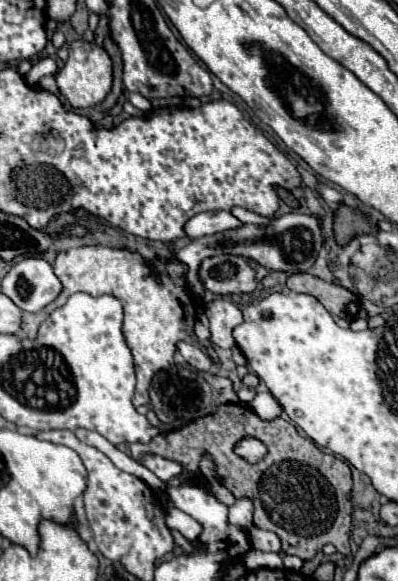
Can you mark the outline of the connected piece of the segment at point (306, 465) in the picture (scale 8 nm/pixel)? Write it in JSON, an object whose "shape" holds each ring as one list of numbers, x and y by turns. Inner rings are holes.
{"shape":[[222,404,214,414,208,414,206,418,198,418,198,420,182,426,180,430,160,434,146,446,132,444,130,450,132,450,134,458,140,458,144,452,154,452,164,458,178,460,182,466,190,468,192,472,198,470,202,454,210,454,216,464,216,470,218,470,218,480,236,498,248,496,254,500,254,506,256,506,254,524,262,530,272,530,280,536,282,554,294,554,302,560,310,560,318,550,322,550,324,544,334,544,336,550,344,556,350,554,350,530,352,530,352,500,350,500,352,472,350,472,350,466,346,462,342,462,340,458,336,458,334,454,322,452,312,440,300,436,298,430,294,428,294,424,290,424,284,418,274,418,274,420,266,422,266,420,258,418,258,414,248,406],[246,436,260,440,268,448,268,454,264,456,264,460,250,464,234,452,234,446,238,444,238,440,244,440]]}

